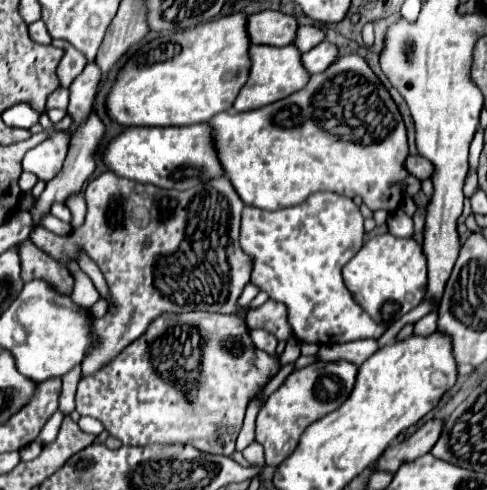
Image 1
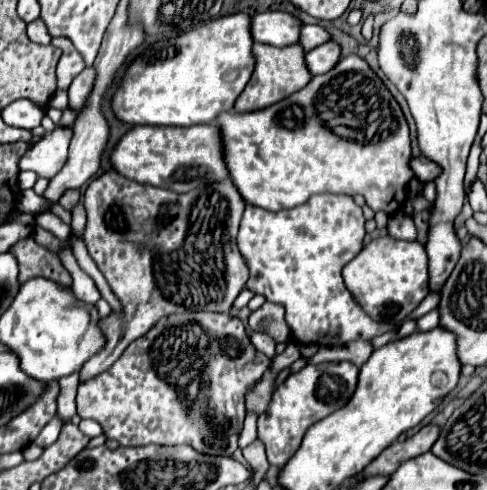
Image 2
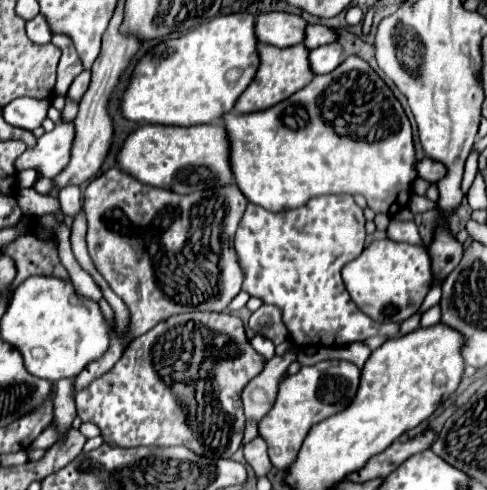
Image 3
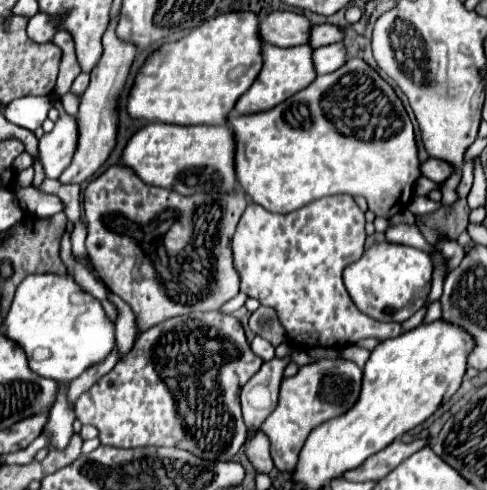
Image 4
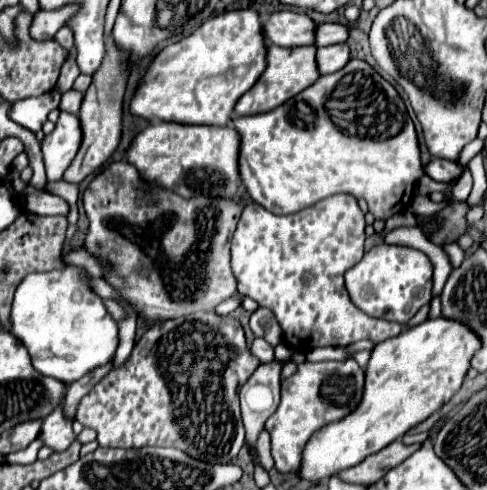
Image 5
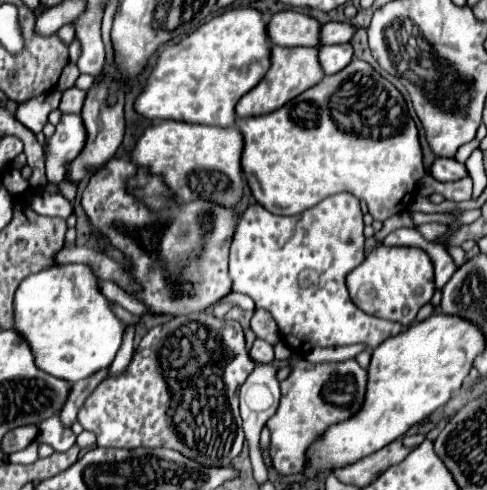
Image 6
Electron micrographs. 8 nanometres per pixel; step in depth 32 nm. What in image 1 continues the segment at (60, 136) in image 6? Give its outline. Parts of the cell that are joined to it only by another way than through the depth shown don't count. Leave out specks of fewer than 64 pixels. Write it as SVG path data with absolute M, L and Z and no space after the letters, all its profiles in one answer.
M68 132L52 134L48 140L38 144L24 156L24 160L22 160L24 170L36 174L44 182L52 180L64 164L64 158L68 152L68 142L70 142Z

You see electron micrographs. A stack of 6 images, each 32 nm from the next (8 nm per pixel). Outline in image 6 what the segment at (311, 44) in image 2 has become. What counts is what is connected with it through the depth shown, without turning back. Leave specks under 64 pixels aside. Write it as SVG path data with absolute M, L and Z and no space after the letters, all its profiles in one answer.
M328 22L328 24L322 24L322 28L320 28L320 46L350 42L354 30L356 28L352 24L348 24L348 22Z

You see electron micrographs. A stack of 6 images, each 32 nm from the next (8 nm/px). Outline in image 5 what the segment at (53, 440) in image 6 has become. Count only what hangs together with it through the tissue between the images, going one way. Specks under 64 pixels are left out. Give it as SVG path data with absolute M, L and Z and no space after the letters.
M62 402L60 408L56 408L56 412L52 412L44 420L40 438L52 450L66 450L72 444L74 436L76 434L72 432L72 420L68 420L68 416L64 416L64 402Z

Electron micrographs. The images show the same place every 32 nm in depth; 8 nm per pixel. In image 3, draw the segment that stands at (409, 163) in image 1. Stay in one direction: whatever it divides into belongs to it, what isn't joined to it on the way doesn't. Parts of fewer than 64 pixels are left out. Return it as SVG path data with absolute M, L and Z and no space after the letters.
M422 158L422 160L416 160L416 174L418 178L422 180L428 180L428 182L438 182L444 174L446 174L446 168L434 160L428 160L428 158Z

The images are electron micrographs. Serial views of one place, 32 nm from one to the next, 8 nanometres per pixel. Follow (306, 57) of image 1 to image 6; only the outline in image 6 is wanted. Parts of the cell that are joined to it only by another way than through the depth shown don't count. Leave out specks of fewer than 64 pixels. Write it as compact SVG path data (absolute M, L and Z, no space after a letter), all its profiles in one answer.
M336 44L336 46L320 46L318 60L324 74L336 74L352 60L352 46L350 44Z

